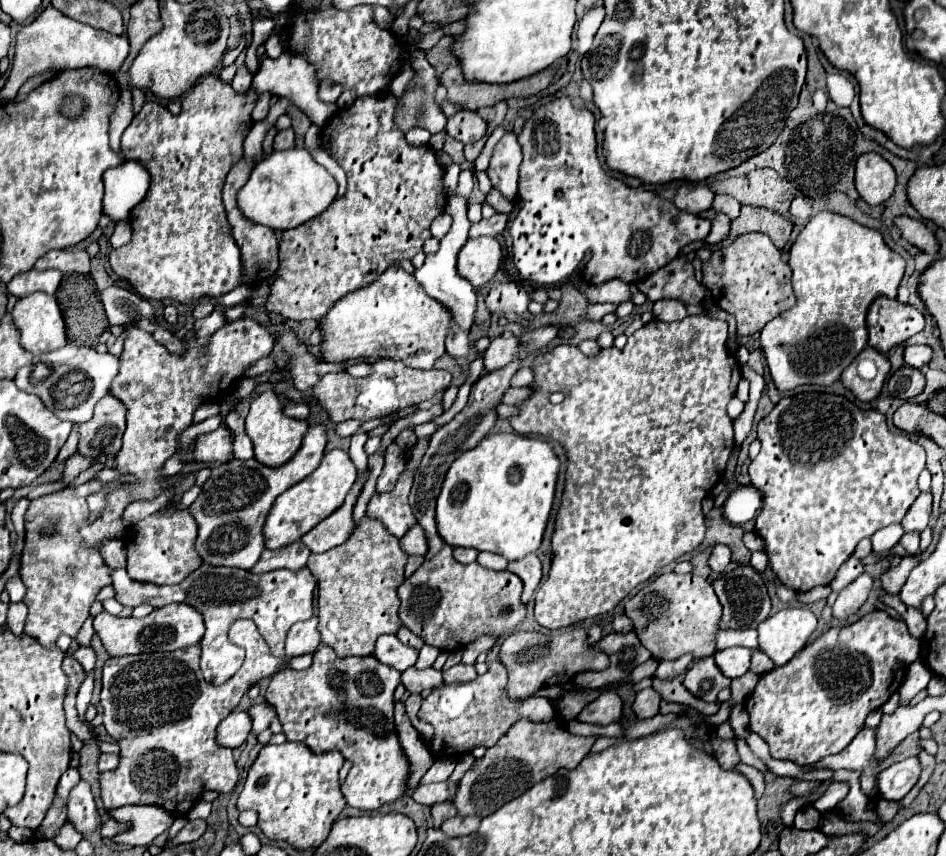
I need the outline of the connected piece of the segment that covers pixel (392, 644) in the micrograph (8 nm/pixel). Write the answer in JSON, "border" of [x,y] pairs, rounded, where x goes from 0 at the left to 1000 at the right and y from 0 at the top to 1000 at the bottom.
{"border":[[[404,741],[397,748],[397,762],[395,764],[404,776],[414,778],[421,785],[427,785],[429,780],[438,778],[440,769],[442,769],[442,759],[425,752],[416,741]]]}

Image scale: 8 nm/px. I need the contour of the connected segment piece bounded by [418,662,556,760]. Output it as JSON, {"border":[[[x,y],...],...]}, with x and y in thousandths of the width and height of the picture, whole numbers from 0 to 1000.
{"border":[[[520,773],[516,785],[503,790],[490,799],[471,799],[467,804],[457,806],[452,815],[448,815],[442,839],[446,843],[457,846],[459,857],[452,864],[452,876],[459,886],[488,886],[503,871],[522,871],[537,853],[539,846],[556,839],[562,843],[581,843],[588,839],[586,822],[579,815],[562,813],[560,818],[552,818],[552,822],[543,822],[535,818],[531,804],[535,801],[535,780],[529,773]]]}

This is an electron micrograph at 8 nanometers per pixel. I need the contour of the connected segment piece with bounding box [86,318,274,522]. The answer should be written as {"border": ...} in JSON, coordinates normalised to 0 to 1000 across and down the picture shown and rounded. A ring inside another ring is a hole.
{"border":[[[254,371],[237,379],[222,393],[216,407],[211,407],[207,388],[199,388],[197,409],[192,414],[178,411],[178,407],[165,400],[159,388],[150,388],[144,381],[131,383],[135,388],[135,395],[127,416],[127,435],[116,451],[116,460],[133,474],[135,498],[131,505],[129,523],[123,530],[121,549],[142,556],[144,563],[116,563],[110,565],[104,575],[91,579],[95,593],[93,610],[99,610],[110,598],[112,579],[121,572],[137,575],[137,586],[161,586],[171,575],[182,575],[182,582],[178,586],[190,586],[192,577],[205,568],[207,551],[173,556],[169,554],[171,540],[175,540],[184,530],[184,521],[190,519],[190,507],[203,495],[203,484],[207,481],[207,477],[220,467],[237,463],[243,453],[247,453],[249,444],[254,444],[254,439],[258,439],[258,435],[268,423],[281,418],[290,407],[290,393],[285,393],[266,371]]]}

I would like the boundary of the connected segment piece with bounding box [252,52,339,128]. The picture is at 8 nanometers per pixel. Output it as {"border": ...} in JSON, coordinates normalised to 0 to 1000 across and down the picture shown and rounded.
{"border":[[[300,61],[294,70],[285,70],[285,68],[277,68],[275,70],[275,82],[266,93],[266,100],[271,105],[271,110],[277,107],[285,107],[298,114],[304,114],[307,119],[311,119],[311,124],[315,124],[332,147],[345,147],[345,143],[353,136],[358,129],[356,120],[344,120],[334,114],[336,107],[336,98],[334,98],[334,86],[332,86],[332,77],[328,77],[319,65],[309,63],[309,61]]]}

